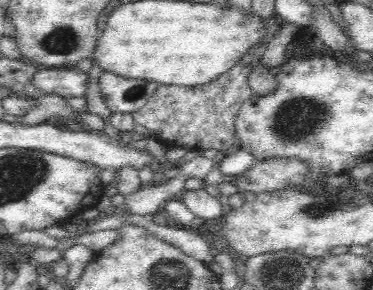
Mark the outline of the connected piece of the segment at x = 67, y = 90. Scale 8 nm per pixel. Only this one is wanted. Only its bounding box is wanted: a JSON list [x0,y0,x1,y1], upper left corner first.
[30,68,88,99]

